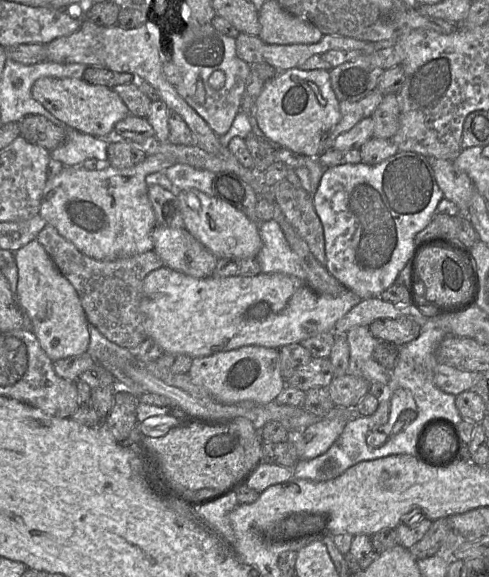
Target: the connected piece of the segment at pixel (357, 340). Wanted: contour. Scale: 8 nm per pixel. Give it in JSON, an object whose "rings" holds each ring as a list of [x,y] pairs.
{"rings":[[[356,326],[346,333],[350,348],[350,364],[347,373],[362,376],[362,365],[370,358],[379,340],[376,339],[367,326]]]}

